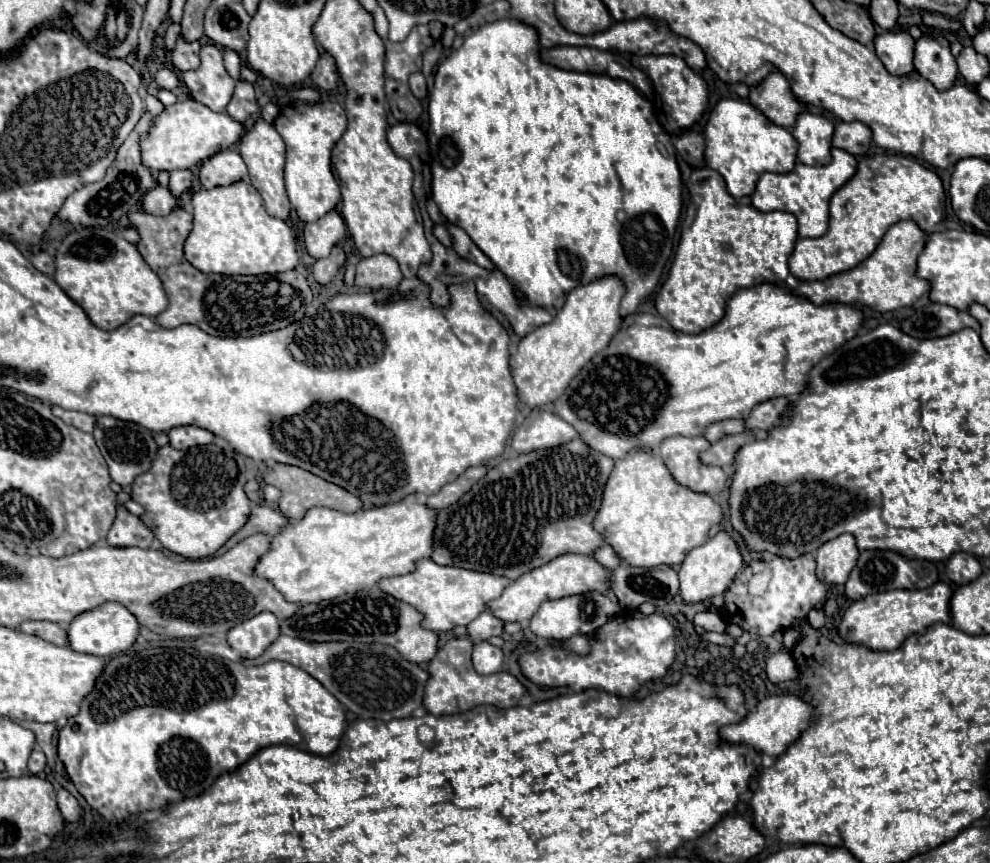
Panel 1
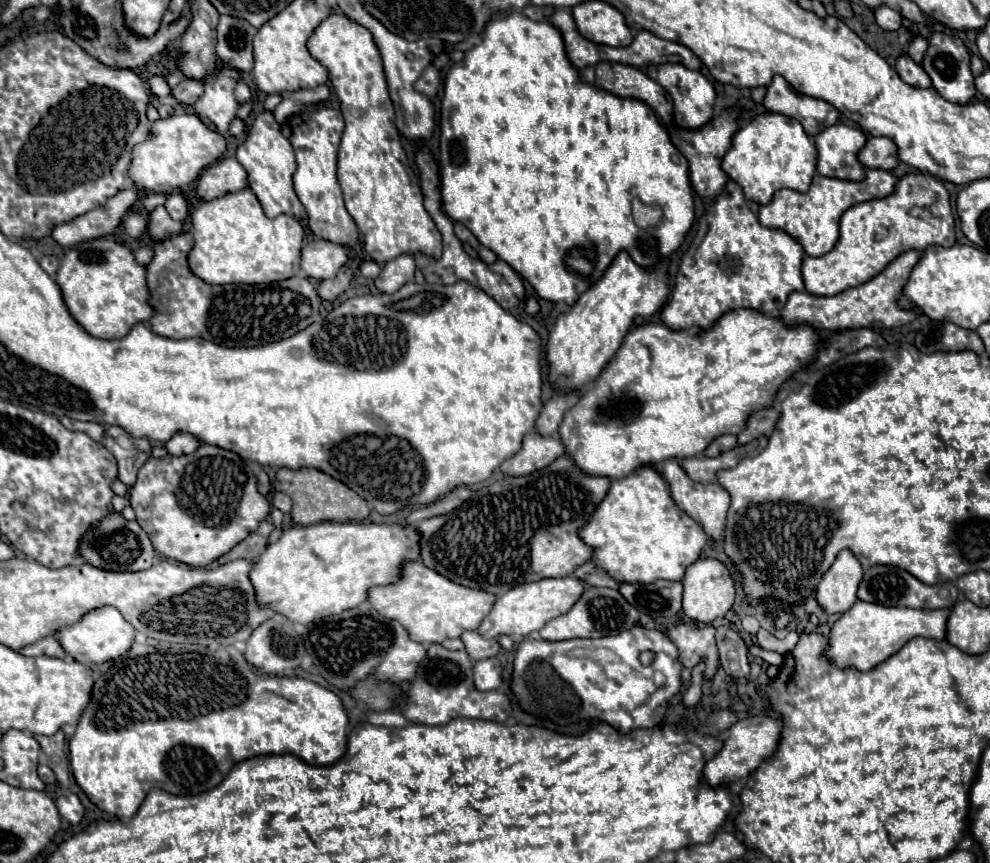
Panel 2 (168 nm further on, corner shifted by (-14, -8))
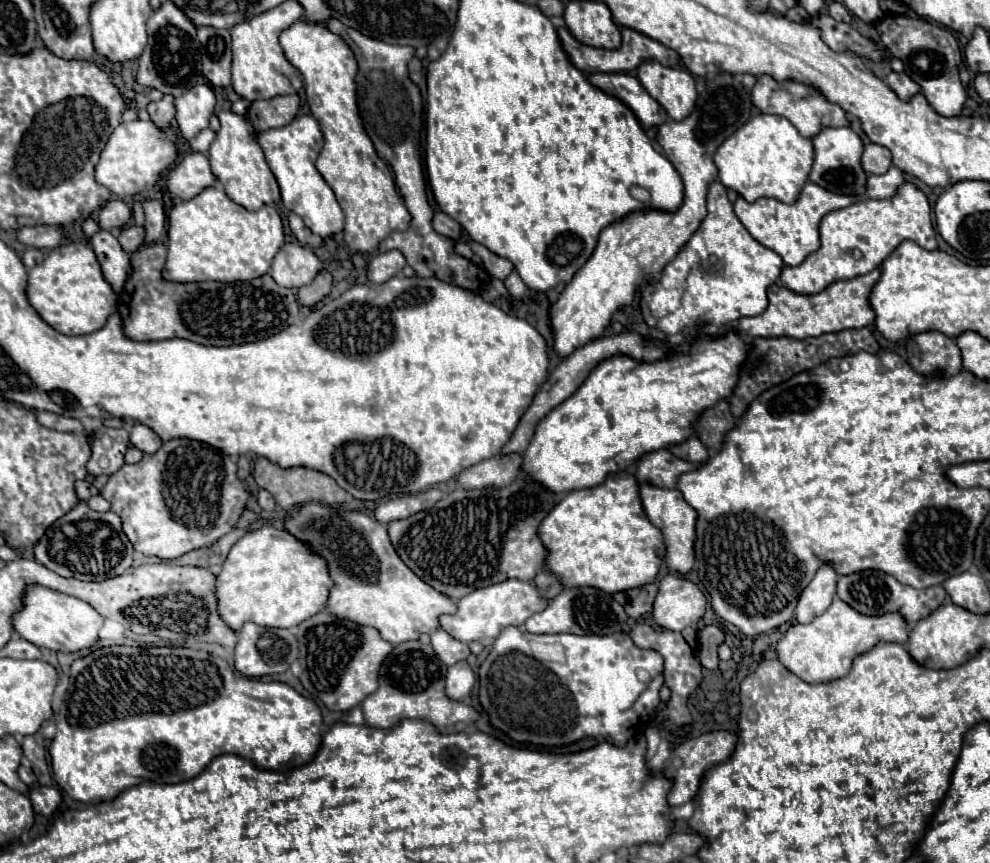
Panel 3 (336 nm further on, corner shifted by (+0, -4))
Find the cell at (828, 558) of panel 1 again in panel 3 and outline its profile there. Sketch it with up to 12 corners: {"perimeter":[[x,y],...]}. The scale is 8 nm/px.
{"perimeter":[[822,565],[802,591],[796,621],[810,623],[830,607],[838,575]]}

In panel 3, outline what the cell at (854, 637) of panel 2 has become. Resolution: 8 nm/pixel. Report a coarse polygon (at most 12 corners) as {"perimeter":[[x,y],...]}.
{"perimeter":[[834,597],[790,625],[776,659],[806,683],[846,677],[880,641],[904,645],[900,615],[866,617]]}

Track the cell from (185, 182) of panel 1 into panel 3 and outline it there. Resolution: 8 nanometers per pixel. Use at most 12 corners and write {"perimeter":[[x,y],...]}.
{"perimeter":[[144,201],[144,243],[162,237],[166,215],[162,203]]}

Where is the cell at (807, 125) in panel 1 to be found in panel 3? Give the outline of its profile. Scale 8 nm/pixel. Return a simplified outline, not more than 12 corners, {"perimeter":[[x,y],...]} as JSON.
{"perimeter":[[850,127],[816,135],[810,181],[862,199],[864,141]]}

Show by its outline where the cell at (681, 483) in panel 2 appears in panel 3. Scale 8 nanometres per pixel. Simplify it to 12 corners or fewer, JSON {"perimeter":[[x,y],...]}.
{"perimeter":[[640,487],[648,521],[662,531],[666,567],[694,565],[696,511],[680,491]]}

